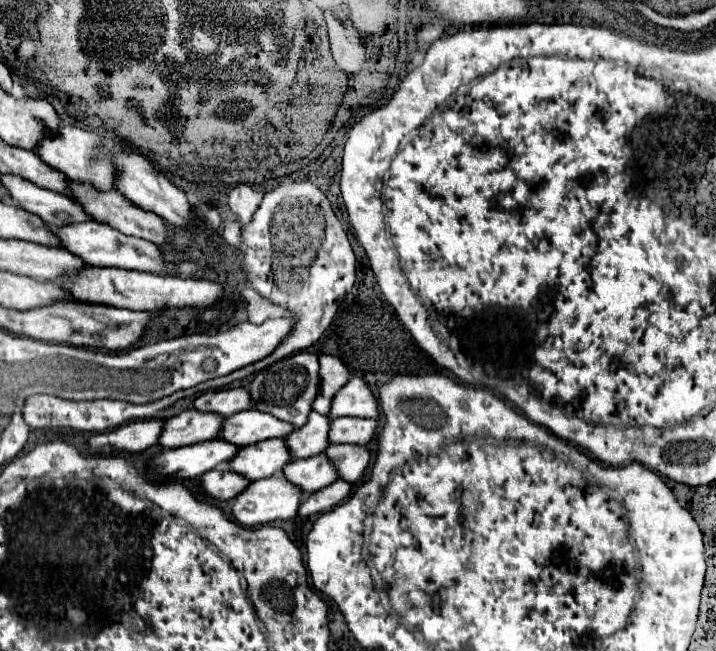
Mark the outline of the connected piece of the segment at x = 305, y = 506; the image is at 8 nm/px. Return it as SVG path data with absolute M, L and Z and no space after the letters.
M335 480L333 484L325 486L323 490L317 490L309 496L303 498L303 504L299 506L299 512L297 516L301 518L307 518L311 514L319 514L319 512L325 512L325 510L331 510L335 508L337 504L341 504L351 492L351 484L349 482L339 482Z

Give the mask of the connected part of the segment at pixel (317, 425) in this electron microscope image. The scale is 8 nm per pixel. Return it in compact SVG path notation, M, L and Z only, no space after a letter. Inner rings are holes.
M311 412L305 426L293 430L283 438L291 458L309 458L309 456L321 454L329 446L327 442L329 426L331 424L327 416Z

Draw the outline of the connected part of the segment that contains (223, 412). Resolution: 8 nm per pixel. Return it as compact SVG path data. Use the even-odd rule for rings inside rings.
M245 388L233 390L209 390L193 400L193 408L199 412L213 412L223 418L251 408L251 396Z

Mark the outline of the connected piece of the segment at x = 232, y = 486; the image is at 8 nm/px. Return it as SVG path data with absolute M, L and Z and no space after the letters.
M215 468L201 476L199 486L201 492L209 498L231 500L239 494L239 490L243 490L243 486L249 486L249 482L241 474L231 474L231 470L223 472L223 468Z

